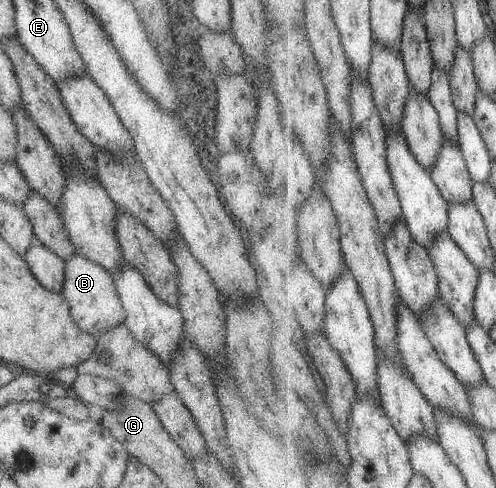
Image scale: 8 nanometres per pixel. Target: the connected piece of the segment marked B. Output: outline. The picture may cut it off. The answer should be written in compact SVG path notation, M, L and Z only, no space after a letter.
M76 252L64 261L62 295L70 310L73 322L85 332L97 337L102 330L124 322L124 310L119 302L112 275L96 262L88 261Z

